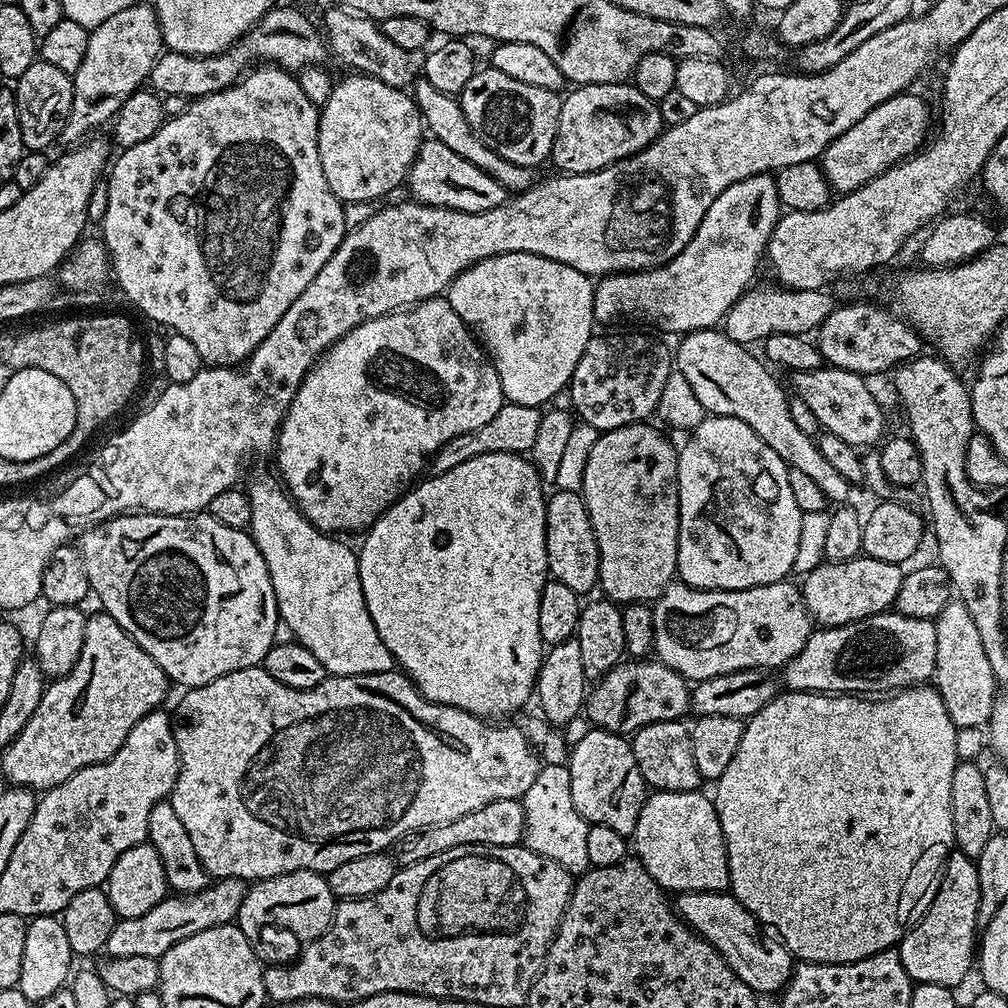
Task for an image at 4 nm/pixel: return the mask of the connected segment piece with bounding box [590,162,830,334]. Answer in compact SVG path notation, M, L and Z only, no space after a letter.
M816 162L795 164L781 168L775 175L763 172L742 182L734 182L734 186L726 186L726 190L710 202L710 210L706 210L698 230L694 230L694 238L690 238L690 242L686 242L684 249L670 258L670 262L659 264L657 268L643 268L641 272L614 272L599 277L590 301L593 321L600 325L612 324L615 320L637 320L640 324L653 324L664 332L675 334L716 328L753 283L756 266L765 257L768 240L782 215L780 200L785 209L794 212L825 208L830 202L830 189L823 167Z

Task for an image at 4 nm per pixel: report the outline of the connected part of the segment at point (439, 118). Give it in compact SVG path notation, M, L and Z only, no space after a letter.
M423 78L417 79L412 84L410 92L415 99L416 109L420 111L423 127L427 131L428 128L432 131L429 132L431 139L450 146L450 150L454 150L454 154L462 154L462 158L466 158L466 162L474 162L474 166L478 166L478 170L490 174L490 178L494 178L494 182L498 182L504 188L505 193L519 194L527 190L530 186L530 179L528 180L530 169L526 166L518 166L514 162L494 154L494 150L490 150L490 146L486 146L486 142L477 138L470 130L470 126L466 122L466 114L456 96L437 90Z

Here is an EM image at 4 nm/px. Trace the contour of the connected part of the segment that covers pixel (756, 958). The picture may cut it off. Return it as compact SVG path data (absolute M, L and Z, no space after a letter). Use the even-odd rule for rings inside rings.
M727 891L681 892L675 897L674 907L679 912L680 919L688 927L696 929L706 942L710 942L714 946L714 950L718 950L718 954L722 954L724 961L732 967L734 974L738 974L738 978L742 978L742 982L746 982L746 986L750 986L753 992L757 994L776 994L788 985L788 979L792 977L792 969L794 967L792 953L788 951L784 941L775 934L769 934L765 925L761 924L754 914L746 911L736 901L735 896Z

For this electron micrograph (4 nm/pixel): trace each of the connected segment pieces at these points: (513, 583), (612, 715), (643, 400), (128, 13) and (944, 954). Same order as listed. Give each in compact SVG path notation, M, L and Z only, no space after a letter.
M519 452L478 454L446 474L428 476L409 487L400 499L389 504L388 509L363 533L364 541L358 544L358 574L362 578L362 594L366 598L366 610L374 618L374 626L386 642L393 661L405 676L415 684L430 702L449 704L458 710L466 710L475 716L483 716L493 722L508 718L527 700L533 699L540 664L544 661L546 645L538 630L538 602L542 598L542 586L550 579L546 558L546 484L527 455Z
M628 658L615 664L599 680L591 685L586 696L586 716L597 728L605 728L608 732L631 734L642 726L650 726L663 720L679 720L690 708L690 684L682 674L670 670L661 660L655 658Z
M593 335L582 350L578 366L567 388L573 400L571 411L583 423L594 426L597 433L609 432L627 424L639 424L656 411L662 386L674 371L674 356L664 344L644 336Z
M138 2L134 6L126 6L126 10L118 10L102 26L91 29L86 42L86 54L82 58L82 66L71 73L72 77L72 101L70 102L70 114L60 131L59 143L64 146L83 144L93 135L95 128L100 128L109 123L115 117L116 111L122 106L130 94L141 91L142 85L152 73L152 67L160 53L165 51L164 40L160 36L160 23L156 17L155 7L151 3Z
M954 850L944 864L934 902L930 902L926 914L900 939L898 945L902 966L906 966L906 974L911 980L916 984L959 989L968 971L971 968L973 971L974 957L978 952L976 923L979 901L980 887L975 859L965 852Z

